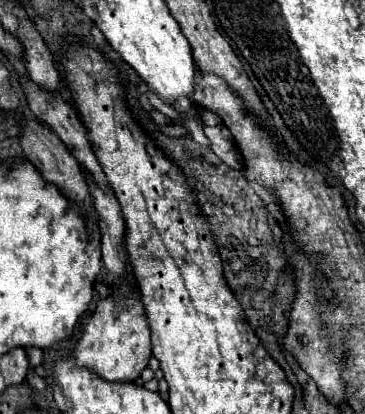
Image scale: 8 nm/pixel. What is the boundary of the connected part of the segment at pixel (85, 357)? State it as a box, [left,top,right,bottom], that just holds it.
[71,292,151,382]

